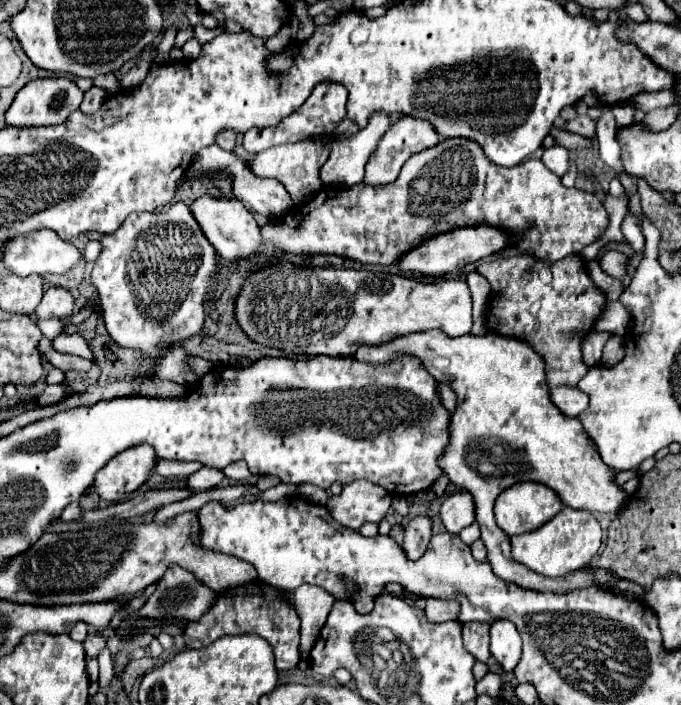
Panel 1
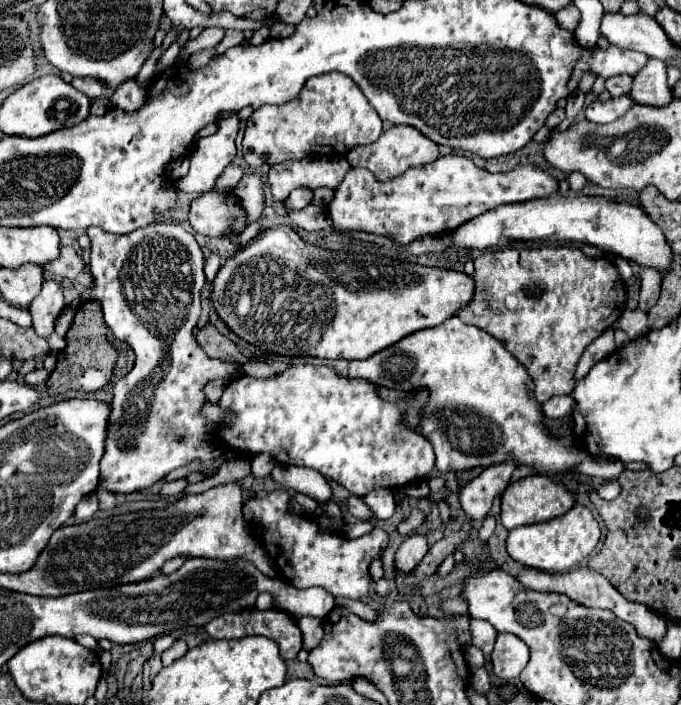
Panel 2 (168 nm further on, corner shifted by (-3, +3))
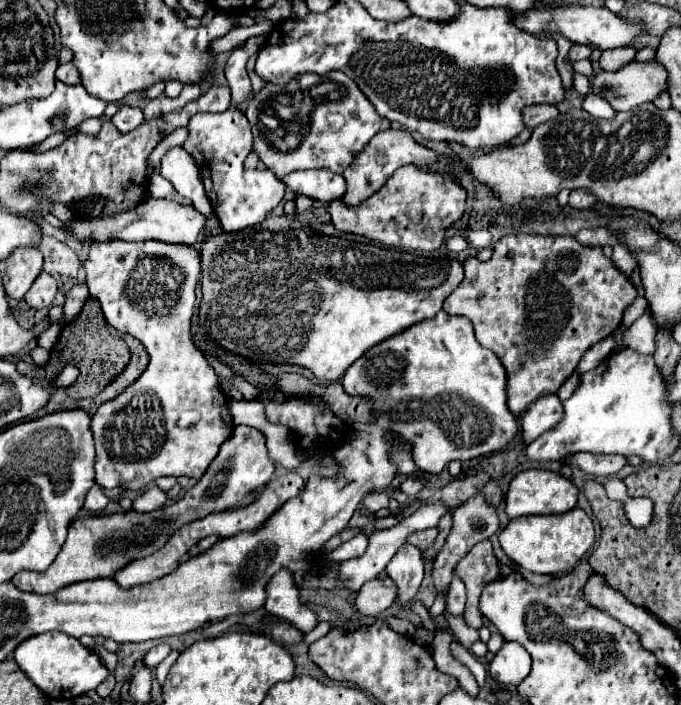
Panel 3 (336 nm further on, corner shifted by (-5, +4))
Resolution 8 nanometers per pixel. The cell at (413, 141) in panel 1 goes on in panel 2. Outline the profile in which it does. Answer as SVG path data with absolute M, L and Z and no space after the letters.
M393 125L391 129L383 131L379 141L371 143L371 145L361 145L355 147L347 153L347 159L351 163L351 167L365 167L369 169L379 181L389 181L393 177L403 175L409 167L419 167L425 163L431 163L439 157L439 149L433 141L427 141L427 137L423 137L423 133L419 133L417 129L411 129L411 125Z

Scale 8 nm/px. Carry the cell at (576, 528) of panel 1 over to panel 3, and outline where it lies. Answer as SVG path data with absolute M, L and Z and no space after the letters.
M581 508L559 516L519 516L513 518L499 534L503 552L519 566L535 574L561 574L577 566L583 554L595 542L595 528Z

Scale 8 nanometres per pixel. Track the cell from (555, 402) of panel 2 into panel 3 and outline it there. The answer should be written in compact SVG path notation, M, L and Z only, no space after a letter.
M557 394L553 396L541 396L533 406L529 406L521 418L521 440L525 444L531 444L537 436L553 428L563 416L563 406Z

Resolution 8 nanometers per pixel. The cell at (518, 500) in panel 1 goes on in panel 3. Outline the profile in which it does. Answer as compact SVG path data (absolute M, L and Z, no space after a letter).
M525 470L519 472L509 484L505 498L505 512L509 518L525 514L565 514L575 508L577 496L579 496L577 486L565 476L559 476L551 470Z

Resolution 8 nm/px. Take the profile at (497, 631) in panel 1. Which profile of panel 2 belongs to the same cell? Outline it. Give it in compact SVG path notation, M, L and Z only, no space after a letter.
M499 633L491 661L493 661L495 675L509 681L509 679L515 679L527 665L529 649L519 637L509 633Z

